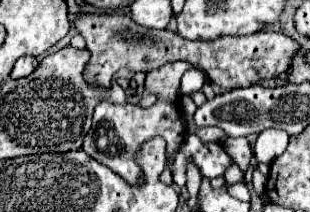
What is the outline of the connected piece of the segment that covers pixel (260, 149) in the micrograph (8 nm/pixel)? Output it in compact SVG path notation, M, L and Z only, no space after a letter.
M265 129L259 135L253 153L255 153L259 163L269 165L275 157L279 157L285 151L287 141L289 141L289 135L285 131L281 131L281 129Z

